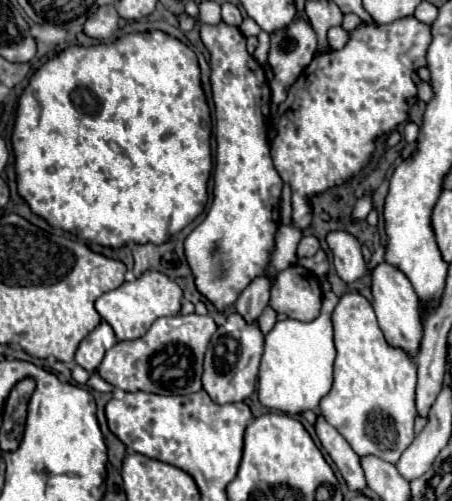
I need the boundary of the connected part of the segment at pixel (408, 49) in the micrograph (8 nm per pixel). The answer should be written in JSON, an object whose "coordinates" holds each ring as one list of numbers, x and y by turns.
{"coordinates":[[413,16,401,18,387,26,359,26,351,32,351,40,343,50,329,50,321,56,315,56,313,62,303,70,299,80,291,86,287,100,279,106,273,116,273,126,277,128,277,138,271,144,271,156,279,176,291,184,293,190,293,221,291,225,279,225,275,234,275,246,271,252,269,266,263,276,255,278,237,298,235,308,247,320,257,320,263,308,269,304,269,290,277,274,291,264,297,264,297,246,303,236,303,230,311,224,311,208,307,206,307,198,315,192,323,192,335,184,345,182,353,174,357,174,375,148,375,138,387,134,397,124,407,120,409,104,407,98,417,96,417,88,413,84,413,72,419,66,425,66,427,44,431,42,431,28,415,20]]}

